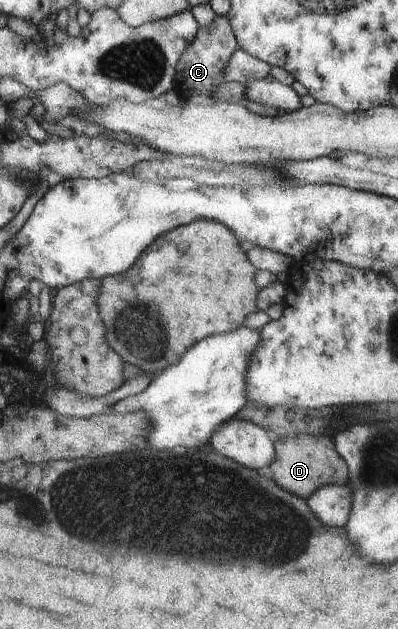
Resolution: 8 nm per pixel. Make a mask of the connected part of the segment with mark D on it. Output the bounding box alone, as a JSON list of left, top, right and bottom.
[270,434,348,497]

